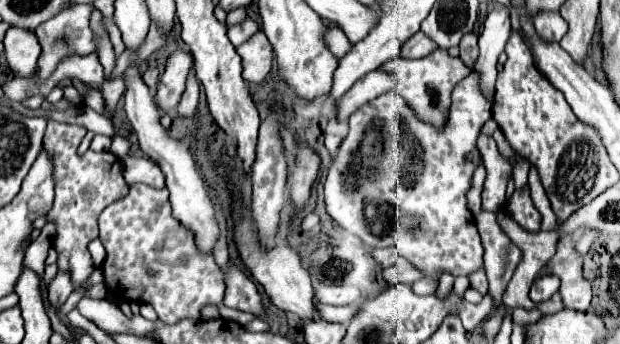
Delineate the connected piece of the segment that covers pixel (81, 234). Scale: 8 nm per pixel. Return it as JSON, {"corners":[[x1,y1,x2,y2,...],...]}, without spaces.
{"corners":[[49,119,47,131,43,137,43,147,53,161,53,181,55,181,55,201,51,211,47,213,47,221,55,223,53,247,57,251,59,269,71,273,71,279,81,285,93,271,93,259,89,255,87,245,99,235,97,217,101,211,127,195,127,183,123,179,121,161,111,151,87,151,85,155,77,155,77,147,85,137,87,129,79,125,67,125]]}

